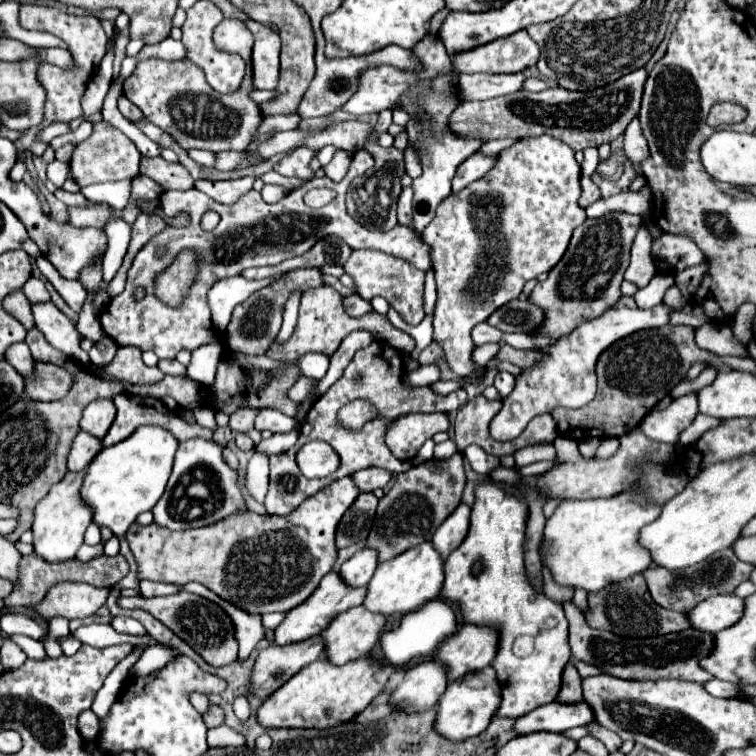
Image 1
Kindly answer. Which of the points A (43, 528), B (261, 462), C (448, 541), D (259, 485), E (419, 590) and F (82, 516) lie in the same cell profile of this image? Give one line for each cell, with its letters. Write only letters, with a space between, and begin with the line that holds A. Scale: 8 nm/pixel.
A F
B D
C
E

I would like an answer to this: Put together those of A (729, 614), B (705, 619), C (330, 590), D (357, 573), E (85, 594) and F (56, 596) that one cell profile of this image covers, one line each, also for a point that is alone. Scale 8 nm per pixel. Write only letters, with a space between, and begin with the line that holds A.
A B
C
D
E F

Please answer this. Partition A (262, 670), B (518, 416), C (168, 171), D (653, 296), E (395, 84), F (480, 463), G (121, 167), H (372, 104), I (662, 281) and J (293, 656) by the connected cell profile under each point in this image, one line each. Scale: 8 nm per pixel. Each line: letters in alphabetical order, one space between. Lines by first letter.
A J
B
C
D I
E H
F
G

